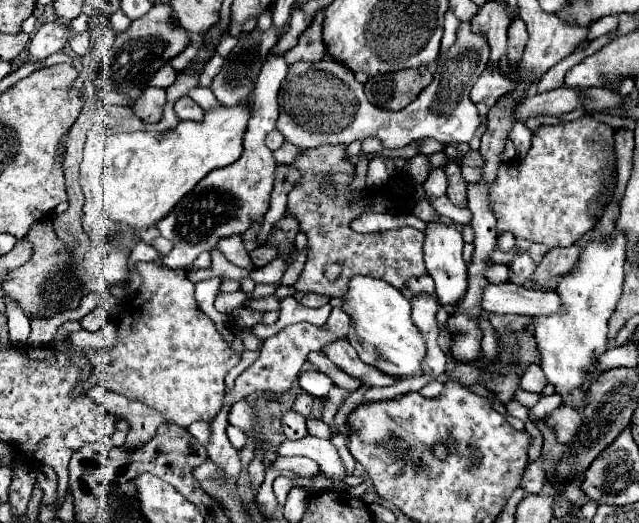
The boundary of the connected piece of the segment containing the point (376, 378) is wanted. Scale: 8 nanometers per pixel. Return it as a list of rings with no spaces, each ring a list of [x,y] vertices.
[[[347,339],[341,341],[331,341],[329,345],[325,345],[323,353],[345,373],[349,373],[351,377],[361,379],[365,385],[375,385],[375,387],[387,387],[387,385],[395,385],[397,381],[393,381],[393,377],[385,377],[385,373],[377,373],[377,369],[373,369],[371,365],[365,365],[359,357],[357,351],[349,345]]]

